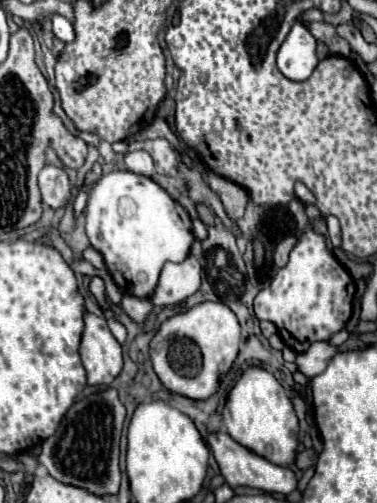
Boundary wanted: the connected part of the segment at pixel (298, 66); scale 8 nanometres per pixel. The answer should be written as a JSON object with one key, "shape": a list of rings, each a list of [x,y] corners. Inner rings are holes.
{"shape":[[[296,23],[278,49],[278,69],[294,81],[304,81],[312,75],[316,65],[316,39],[302,23]]]}

